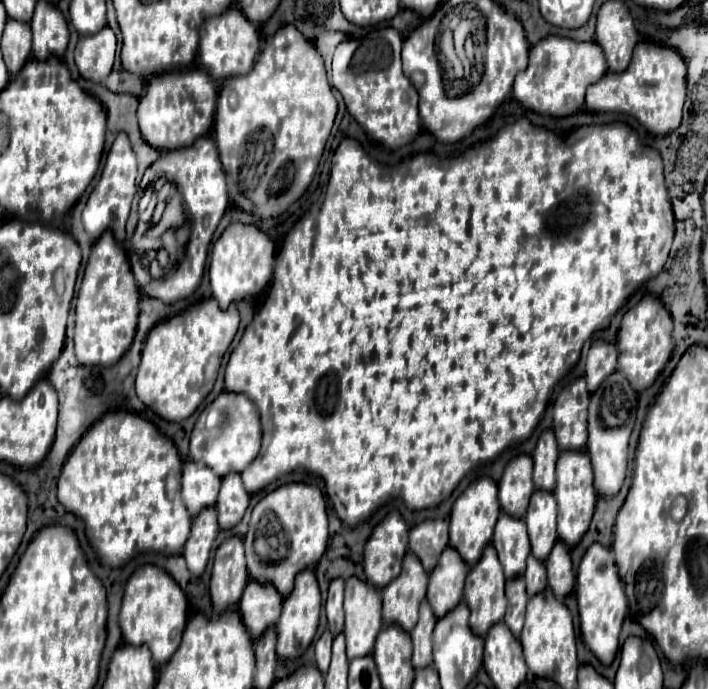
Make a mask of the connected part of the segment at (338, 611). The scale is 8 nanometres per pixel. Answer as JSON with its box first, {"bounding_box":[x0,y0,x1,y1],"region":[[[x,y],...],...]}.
{"bounding_box":[327,579,343,637],"region":[[[333,579],[329,585],[327,619],[331,635],[337,637],[343,631],[343,579]]]}

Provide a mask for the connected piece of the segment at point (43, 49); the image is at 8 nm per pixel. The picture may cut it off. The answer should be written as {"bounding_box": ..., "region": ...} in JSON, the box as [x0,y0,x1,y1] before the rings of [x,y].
{"bounding_box":[31,3,69,61],"region":[[[37,3],[31,19],[33,29],[33,57],[45,61],[47,57],[63,57],[69,43],[69,27],[59,9],[51,3]]]}

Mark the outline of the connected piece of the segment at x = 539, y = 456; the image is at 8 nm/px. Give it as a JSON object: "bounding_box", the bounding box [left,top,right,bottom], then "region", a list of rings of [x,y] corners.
{"bounding_box":[533,429,559,491],"region":[[[551,429],[543,431],[543,435],[537,441],[535,453],[533,453],[533,483],[541,491],[553,491],[555,489],[555,463],[559,457],[559,447],[555,441],[555,435]]]}

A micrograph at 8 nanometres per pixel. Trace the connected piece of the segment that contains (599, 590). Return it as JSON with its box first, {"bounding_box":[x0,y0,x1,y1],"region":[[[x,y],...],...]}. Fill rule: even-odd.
{"bounding_box":[575,543,627,665],"region":[[[595,543],[587,549],[587,553],[579,565],[575,595],[577,595],[577,603],[579,603],[581,635],[583,635],[585,645],[603,665],[611,665],[617,655],[617,649],[619,649],[619,635],[621,635],[623,619],[627,615],[625,587],[621,583],[617,563],[613,559],[611,549],[599,545],[599,543]]]}

